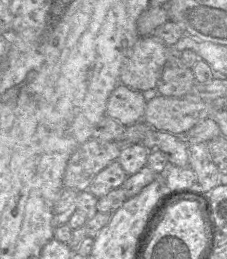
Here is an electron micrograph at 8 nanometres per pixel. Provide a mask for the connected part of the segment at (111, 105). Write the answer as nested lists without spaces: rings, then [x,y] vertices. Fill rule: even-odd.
[[[119,83],[112,91],[106,104],[106,115],[125,127],[143,119],[147,98],[140,91]]]

